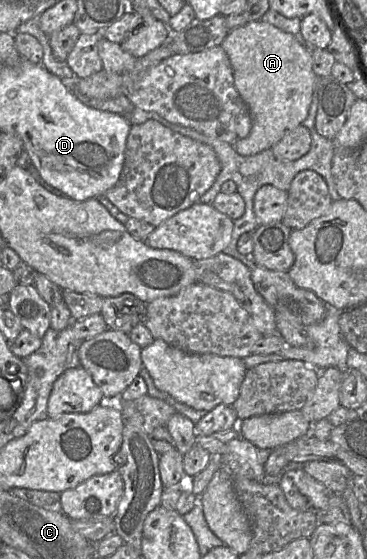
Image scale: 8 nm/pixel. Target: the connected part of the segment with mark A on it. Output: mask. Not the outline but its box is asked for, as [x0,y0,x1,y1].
[220,20,317,156]

